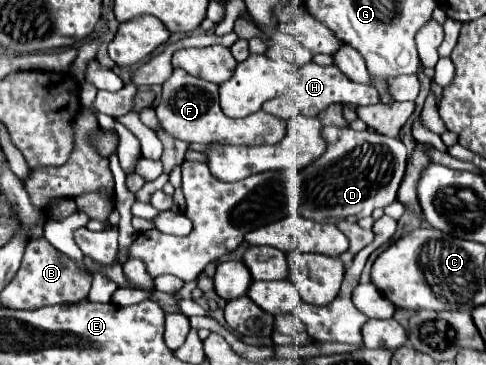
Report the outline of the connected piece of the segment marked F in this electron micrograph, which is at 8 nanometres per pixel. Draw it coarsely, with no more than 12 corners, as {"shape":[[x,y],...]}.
{"shape":[[174,69],[156,105],[186,143],[274,144],[286,123],[226,117],[218,85]]}

